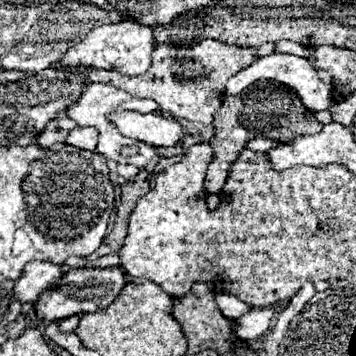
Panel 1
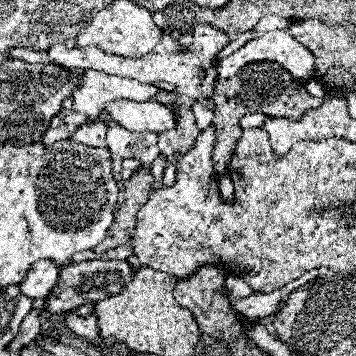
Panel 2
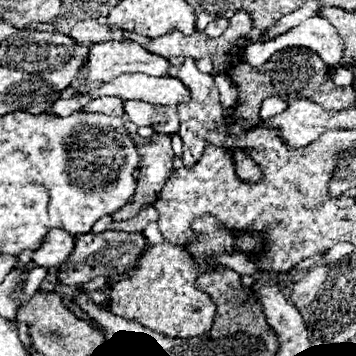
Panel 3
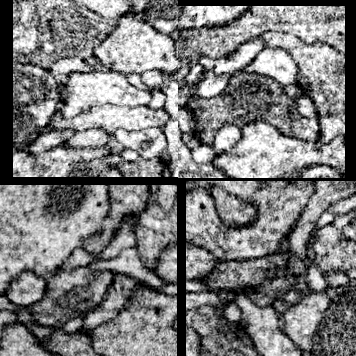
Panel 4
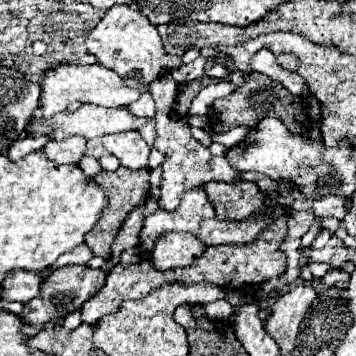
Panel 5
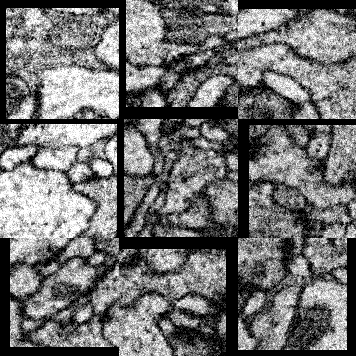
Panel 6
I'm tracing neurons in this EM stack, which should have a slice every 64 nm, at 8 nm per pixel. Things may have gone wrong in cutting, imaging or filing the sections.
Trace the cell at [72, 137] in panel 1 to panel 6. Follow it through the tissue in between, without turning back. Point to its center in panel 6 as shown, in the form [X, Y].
[55, 159]

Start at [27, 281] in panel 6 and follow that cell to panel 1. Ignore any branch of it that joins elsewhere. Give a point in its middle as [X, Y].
[37, 276]

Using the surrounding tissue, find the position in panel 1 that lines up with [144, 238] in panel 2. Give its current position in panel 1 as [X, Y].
[134, 247]

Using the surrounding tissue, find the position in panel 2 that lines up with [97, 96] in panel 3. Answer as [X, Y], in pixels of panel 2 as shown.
[77, 129]

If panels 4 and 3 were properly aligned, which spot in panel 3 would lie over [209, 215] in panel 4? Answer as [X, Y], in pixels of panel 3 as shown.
[225, 178]

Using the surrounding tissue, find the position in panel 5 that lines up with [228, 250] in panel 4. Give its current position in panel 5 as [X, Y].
[219, 238]

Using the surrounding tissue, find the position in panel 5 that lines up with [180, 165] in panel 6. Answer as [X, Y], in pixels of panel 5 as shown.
[176, 165]

